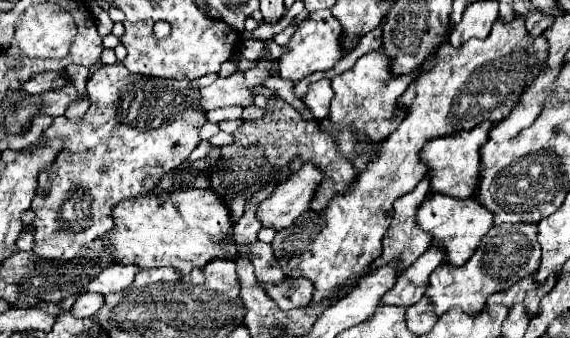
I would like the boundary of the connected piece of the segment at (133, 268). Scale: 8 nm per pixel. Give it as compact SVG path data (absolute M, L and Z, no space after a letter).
M113 265L113 267L103 269L103 271L99 273L99 277L95 277L91 283L87 283L87 285L81 287L81 289L85 289L85 291L95 291L95 293L103 293L103 295L107 295L107 293L119 293L119 291L127 289L127 287L133 283L133 279L135 279L135 275L137 275L139 271L141 271L141 269L139 269L137 265Z

